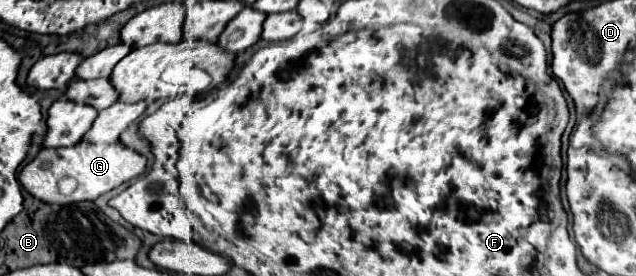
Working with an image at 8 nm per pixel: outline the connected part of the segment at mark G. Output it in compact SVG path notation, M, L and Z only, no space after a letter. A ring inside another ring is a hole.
M80 141L74 147L62 147L62 149L42 149L34 161L22 167L20 171L20 183L22 187L36 197L42 203L48 205L68 205L68 203L80 203L80 201L94 201L100 195L112 191L114 187L132 181L140 177L146 169L146 159L138 155L132 149L122 147L120 143L114 145L88 145L86 141ZM62 177L74 177L78 181L78 187L72 195L62 195L58 189L58 181Z

